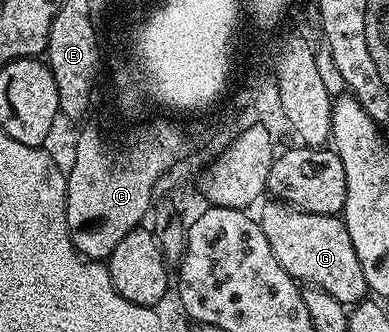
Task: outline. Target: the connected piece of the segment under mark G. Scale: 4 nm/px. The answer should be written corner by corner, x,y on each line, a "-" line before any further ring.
275,198
269,204
261,203
258,223
262,234
266,234
266,242
270,242
270,250
274,250
274,258
278,258
278,266
286,270
293,280
304,286
321,288
330,294
330,298
338,298
346,306
355,306
369,295
370,289
362,274
362,266
358,262
358,254
354,254
354,242
350,242
350,230
346,230
340,216
326,214
310,214
285,204

